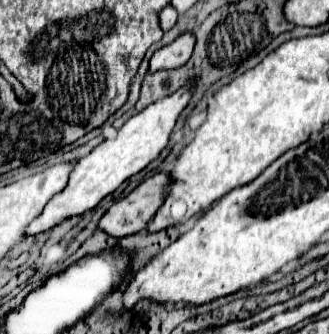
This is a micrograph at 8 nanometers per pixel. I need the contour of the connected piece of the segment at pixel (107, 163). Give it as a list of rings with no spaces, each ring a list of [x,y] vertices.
[[[188,83],[186,87],[178,89],[176,93],[168,95],[168,97],[164,97],[164,99],[148,105],[138,115],[130,117],[118,129],[116,137],[102,141],[86,157],[82,157],[80,161],[76,161],[76,165],[74,165],[74,169],[72,169],[72,173],[68,177],[68,185],[48,201],[48,205],[40,213],[40,217],[36,217],[32,221],[32,225],[28,225],[28,229],[24,231],[24,235],[28,235],[28,237],[40,235],[44,231],[54,229],[56,225],[60,225],[62,221],[66,221],[70,217],[84,215],[86,211],[94,209],[106,195],[110,195],[112,191],[116,191],[126,179],[130,179],[132,175],[140,173],[168,145],[172,127],[176,125],[178,115],[182,113],[182,109],[186,107],[186,103],[190,101],[190,95],[192,95],[192,83]]]

